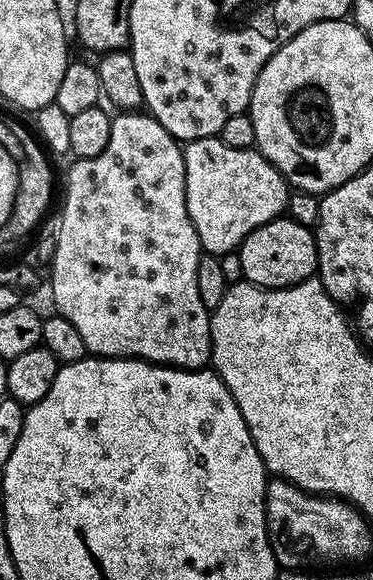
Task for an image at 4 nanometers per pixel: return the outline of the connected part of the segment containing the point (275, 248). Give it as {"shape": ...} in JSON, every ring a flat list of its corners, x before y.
{"shape":[[284,215,257,227,240,243,237,250,241,259,243,280,263,289,284,289,316,276,319,256,315,234,310,228]]}

